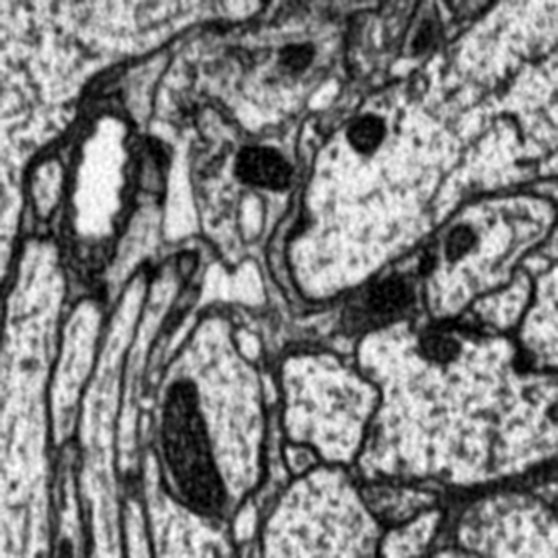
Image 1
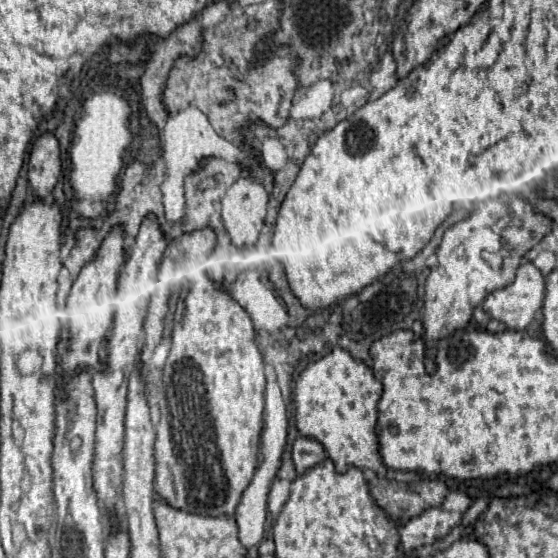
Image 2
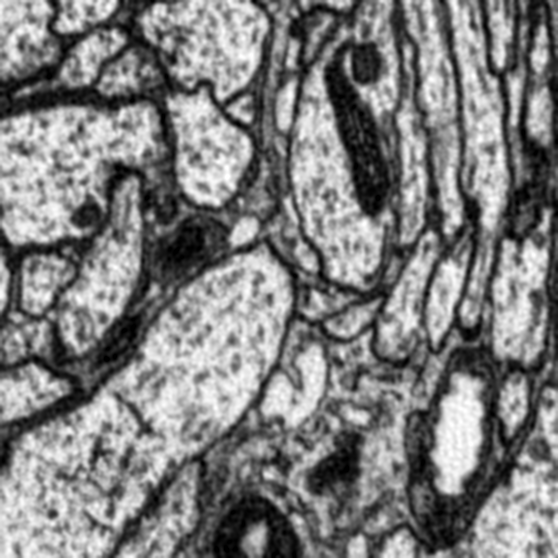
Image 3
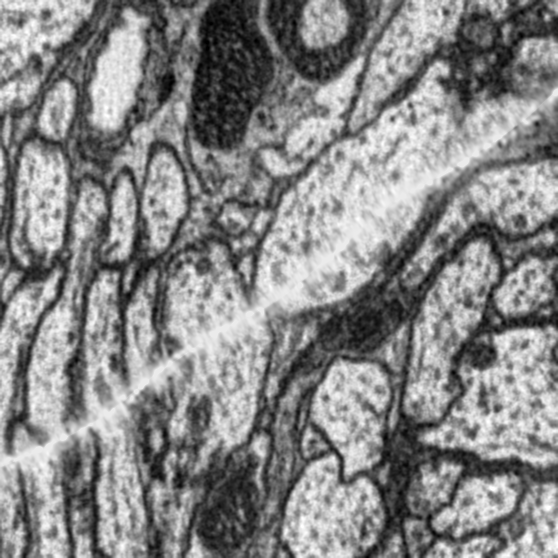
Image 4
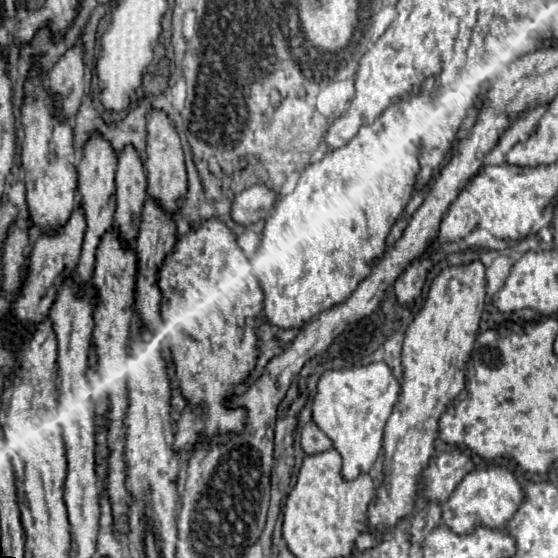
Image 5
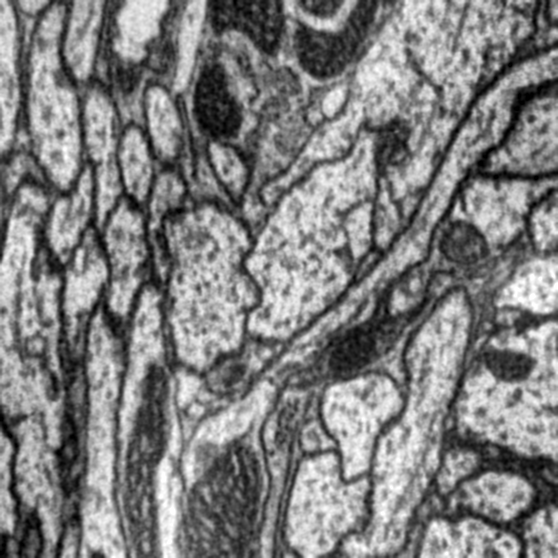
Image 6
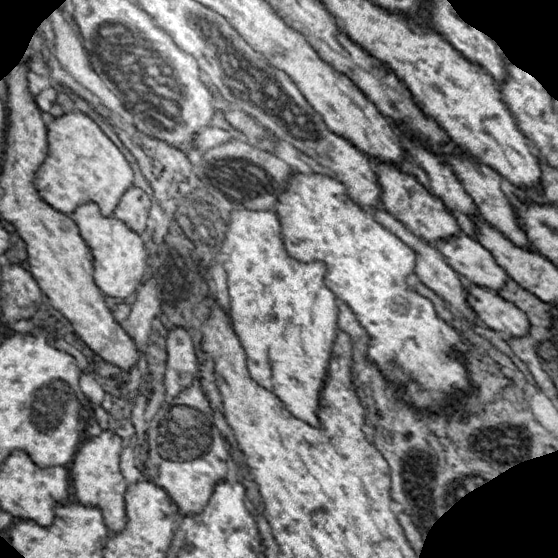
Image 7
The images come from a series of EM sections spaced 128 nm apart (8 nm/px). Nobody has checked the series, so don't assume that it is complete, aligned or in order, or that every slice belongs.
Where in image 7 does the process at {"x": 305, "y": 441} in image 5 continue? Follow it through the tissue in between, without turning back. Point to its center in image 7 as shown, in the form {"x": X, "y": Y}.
{"x": 131, "y": 208}

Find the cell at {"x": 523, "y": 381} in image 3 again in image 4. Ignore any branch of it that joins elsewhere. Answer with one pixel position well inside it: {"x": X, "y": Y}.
{"x": 58, "y": 111}

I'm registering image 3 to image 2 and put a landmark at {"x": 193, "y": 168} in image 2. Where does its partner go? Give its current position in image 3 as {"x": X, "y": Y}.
{"x": 368, "y": 385}

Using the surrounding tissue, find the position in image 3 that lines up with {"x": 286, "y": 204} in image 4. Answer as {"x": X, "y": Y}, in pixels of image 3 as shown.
{"x": 271, "y": 359}

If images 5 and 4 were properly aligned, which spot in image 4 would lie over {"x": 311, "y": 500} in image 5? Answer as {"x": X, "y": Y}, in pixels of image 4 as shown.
{"x": 314, "y": 499}

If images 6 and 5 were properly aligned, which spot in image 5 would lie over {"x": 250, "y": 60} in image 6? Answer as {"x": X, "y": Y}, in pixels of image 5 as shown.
{"x": 246, "y": 63}

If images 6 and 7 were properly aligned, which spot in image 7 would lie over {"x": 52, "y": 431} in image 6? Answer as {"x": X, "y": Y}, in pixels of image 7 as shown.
{"x": 318, "y": 9}

